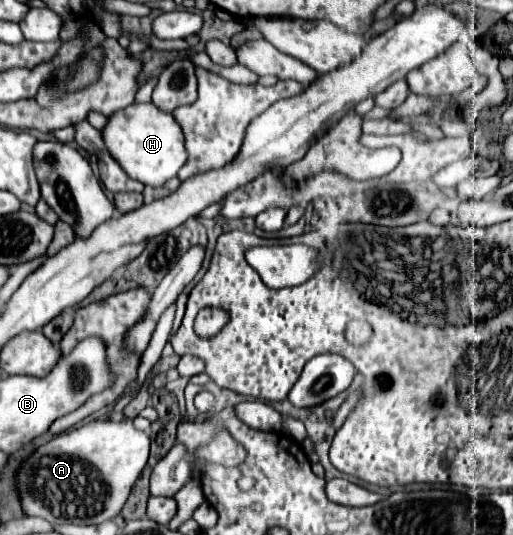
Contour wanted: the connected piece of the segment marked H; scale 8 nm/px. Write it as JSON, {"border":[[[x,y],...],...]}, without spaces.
{"border":[[[132,103],[126,109],[110,115],[108,125],[102,129],[102,139],[122,169],[126,169],[126,173],[136,181],[150,187],[162,187],[166,181],[176,177],[188,157],[184,133],[174,115],[158,109],[154,103]]]}

